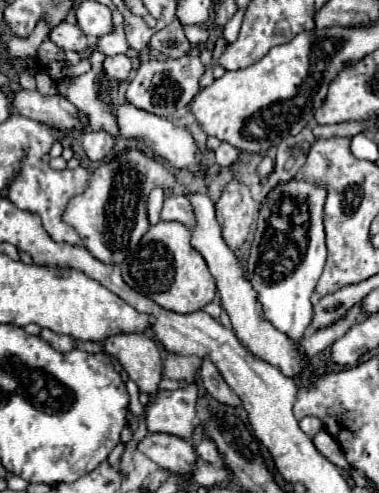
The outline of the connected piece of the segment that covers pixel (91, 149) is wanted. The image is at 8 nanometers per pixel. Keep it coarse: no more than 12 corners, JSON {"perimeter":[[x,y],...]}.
{"perimeter":[[87,131],[81,145],[91,161],[111,153],[113,137],[107,131]]}

